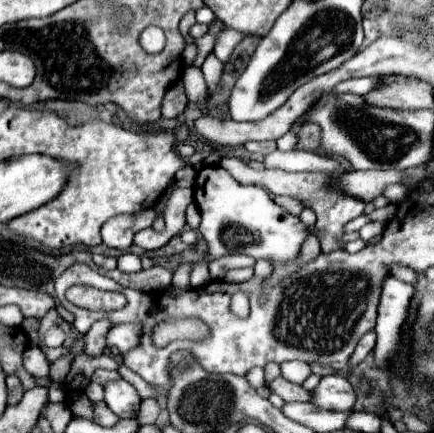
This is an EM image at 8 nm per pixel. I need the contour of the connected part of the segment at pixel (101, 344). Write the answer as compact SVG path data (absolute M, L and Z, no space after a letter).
M97 321L89 333L85 335L87 337L87 347L85 347L85 353L89 353L89 357L99 357L105 349L107 349L107 333L109 329L113 327L111 321Z

